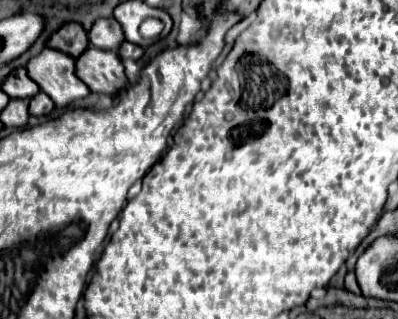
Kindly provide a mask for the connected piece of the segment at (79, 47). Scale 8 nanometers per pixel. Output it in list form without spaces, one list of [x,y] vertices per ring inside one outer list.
[[[68,22],[64,26],[60,26],[48,40],[46,40],[48,48],[60,50],[72,58],[78,58],[78,54],[84,52],[84,48],[88,46],[88,36],[84,32],[84,28],[76,22]]]

